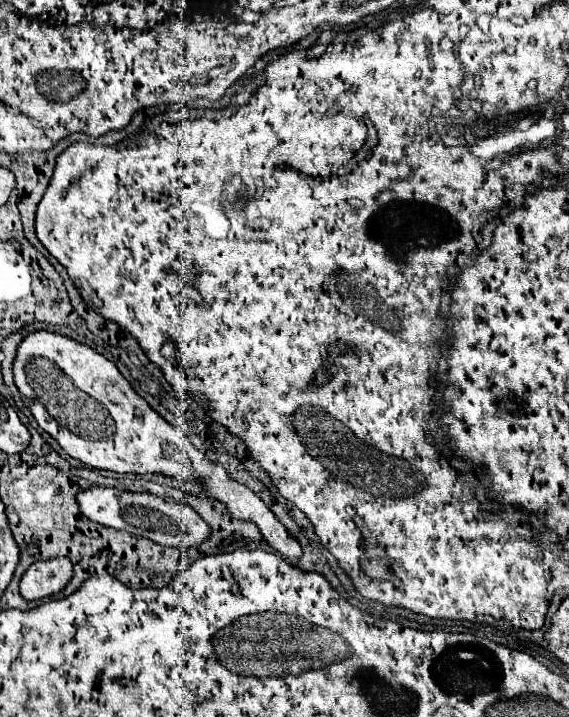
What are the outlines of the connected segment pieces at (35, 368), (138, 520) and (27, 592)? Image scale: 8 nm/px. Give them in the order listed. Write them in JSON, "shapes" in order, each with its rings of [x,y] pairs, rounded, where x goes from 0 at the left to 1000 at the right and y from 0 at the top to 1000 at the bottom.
{"shapes":[[[[56,462],[35,476],[21,517],[39,562],[67,596],[98,612],[127,640],[204,660],[288,660],[316,671],[355,668],[366,676],[366,690],[397,702],[408,721],[450,729],[475,763],[510,780],[531,774],[524,755],[436,679],[408,671],[387,649],[366,646],[330,609],[323,604],[313,607],[228,540],[211,515],[162,484],[105,464]]],[[[162,676],[134,690],[141,715],[148,715],[158,727],[225,741],[232,746],[260,749],[281,760],[295,763],[344,763],[355,760],[369,749],[369,735],[359,729],[359,724],[334,707],[302,696],[281,696],[260,688],[232,688],[232,685],[211,685],[204,679],[172,679]]],[[[120,780],[63,782],[49,791],[35,810],[35,830],[46,838],[63,838],[102,827],[127,808],[127,785]]]]}

